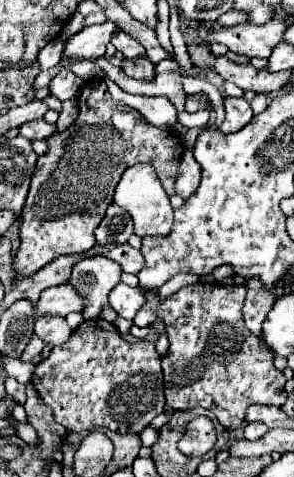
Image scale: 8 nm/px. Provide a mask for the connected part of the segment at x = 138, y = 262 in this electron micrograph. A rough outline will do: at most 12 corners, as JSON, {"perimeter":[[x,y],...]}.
{"perimeter":[[128,243],[112,247],[106,257],[126,273],[144,267],[142,253]]}

